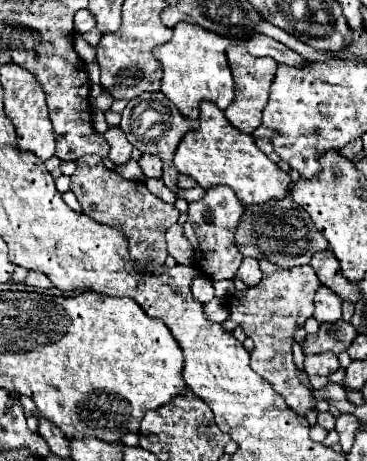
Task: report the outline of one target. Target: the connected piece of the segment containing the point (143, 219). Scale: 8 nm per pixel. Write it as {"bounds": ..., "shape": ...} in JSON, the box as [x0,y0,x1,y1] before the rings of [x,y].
{"bounds":[72,155,180,269],"shape":[[[84,155],[76,161],[78,169],[72,175],[72,193],[82,203],[82,213],[92,217],[98,223],[110,225],[124,231],[130,245],[130,255],[134,261],[146,265],[152,263],[154,269],[164,263],[166,251],[166,229],[178,221],[180,211],[174,205],[162,203],[156,195],[150,195],[148,187],[142,181],[128,181],[120,175],[114,175],[112,169],[104,167],[98,155]]]}

